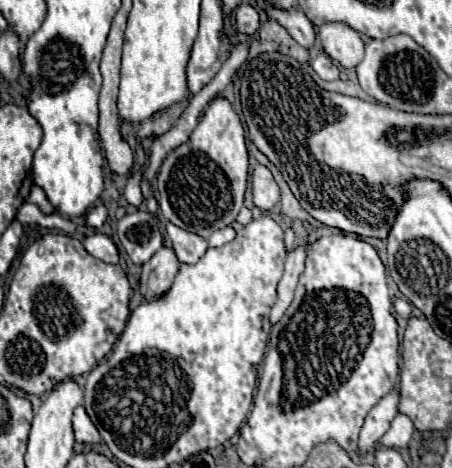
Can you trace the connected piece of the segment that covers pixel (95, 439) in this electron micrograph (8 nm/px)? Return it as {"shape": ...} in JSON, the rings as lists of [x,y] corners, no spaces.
{"shape":[[[76,407],[74,409],[74,437],[78,443],[100,443],[100,433],[94,427],[94,423],[90,421],[90,417],[86,415],[84,407]]]}

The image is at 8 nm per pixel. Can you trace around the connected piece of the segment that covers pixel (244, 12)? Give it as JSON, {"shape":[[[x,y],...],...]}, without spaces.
{"shape":[[[248,3],[240,5],[236,9],[236,29],[238,33],[244,33],[244,35],[254,35],[260,27],[260,15],[254,7],[250,7]]]}

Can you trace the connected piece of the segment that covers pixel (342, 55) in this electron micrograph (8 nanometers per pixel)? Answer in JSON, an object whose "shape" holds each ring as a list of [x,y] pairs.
{"shape":[[[324,23],[318,27],[318,37],[326,55],[330,55],[342,67],[354,69],[364,57],[364,41],[360,33],[346,23]]]}

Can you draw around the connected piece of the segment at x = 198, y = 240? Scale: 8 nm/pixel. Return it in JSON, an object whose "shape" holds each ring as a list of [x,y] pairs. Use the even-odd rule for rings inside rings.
{"shape":[[[166,223],[166,235],[172,243],[178,261],[182,263],[196,263],[196,259],[200,259],[200,255],[204,255],[204,251],[208,249],[206,239],[196,233],[184,231],[172,223]]]}

